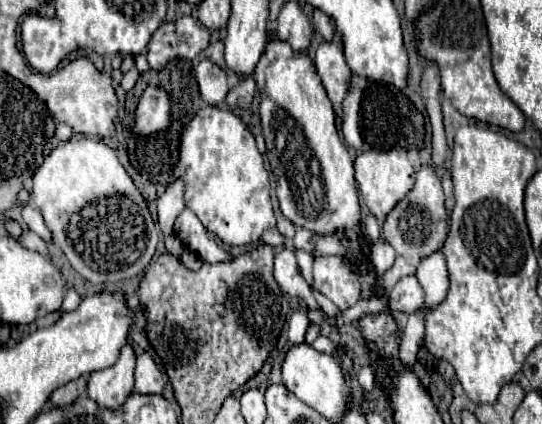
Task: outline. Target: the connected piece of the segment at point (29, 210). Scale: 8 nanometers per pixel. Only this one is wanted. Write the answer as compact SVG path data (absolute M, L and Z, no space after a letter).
M29 203L27 207L23 207L23 221L25 221L27 227L29 227L31 231L35 231L43 241L51 241L51 231L47 229L47 225L45 225L45 221L43 221L39 209L37 209L33 203Z

